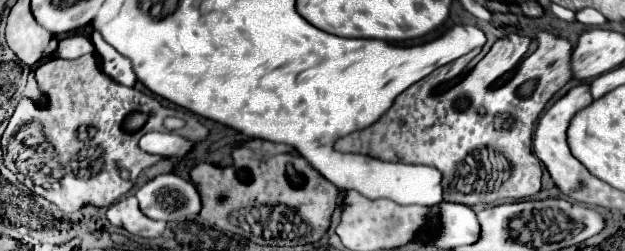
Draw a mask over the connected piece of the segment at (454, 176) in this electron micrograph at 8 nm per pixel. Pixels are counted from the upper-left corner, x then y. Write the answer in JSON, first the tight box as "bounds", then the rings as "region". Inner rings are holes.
{"bounds":[334,32,572,206],"region":[[[540,32],[536,52],[524,58],[528,46],[530,46],[530,38],[508,34],[496,40],[490,52],[484,58],[480,58],[474,66],[470,64],[478,56],[478,52],[476,50],[468,52],[466,56],[434,70],[430,76],[404,90],[394,100],[392,108],[376,124],[336,140],[334,148],[340,152],[368,154],[388,162],[434,166],[442,172],[446,202],[474,206],[474,204],[494,204],[494,202],[532,198],[534,194],[540,192],[540,176],[542,176],[540,160],[532,154],[532,136],[536,130],[536,118],[540,116],[548,100],[572,78],[570,72],[572,46],[566,38],[560,38],[550,32]],[[508,70],[514,70],[514,76],[502,86],[492,88],[492,84]],[[462,100],[468,100],[468,106],[462,108],[460,106]]]}

